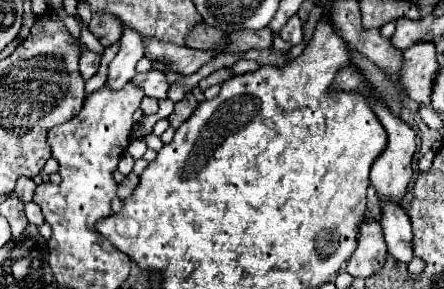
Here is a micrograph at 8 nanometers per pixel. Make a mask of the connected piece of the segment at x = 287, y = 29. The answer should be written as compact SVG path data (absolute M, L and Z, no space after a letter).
M292 16L286 22L286 26L280 30L280 38L286 40L286 42L290 42L292 46L296 46L296 44L302 42L302 22L300 22L298 16Z

